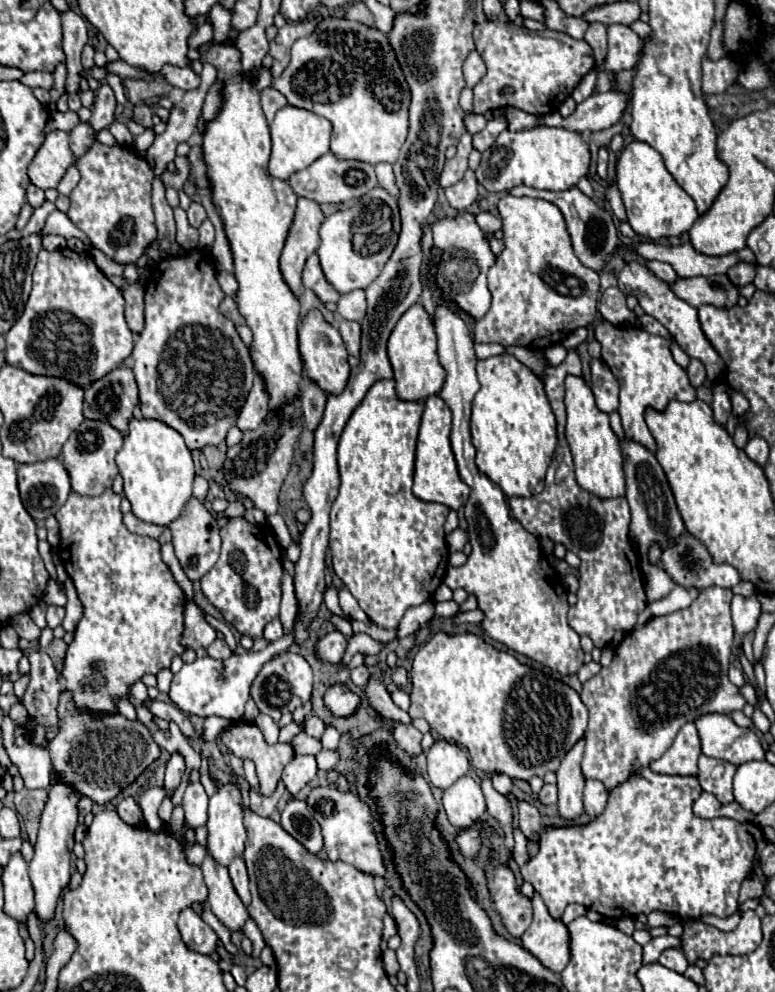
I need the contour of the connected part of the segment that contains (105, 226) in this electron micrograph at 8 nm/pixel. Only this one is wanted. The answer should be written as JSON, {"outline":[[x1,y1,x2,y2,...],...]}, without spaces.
{"outline":[[96,141,84,157,76,159,76,167,82,179,70,193,68,219,112,261,120,265,136,263,144,249,156,239,156,223,150,201,154,173,150,165,126,147,108,147]]}

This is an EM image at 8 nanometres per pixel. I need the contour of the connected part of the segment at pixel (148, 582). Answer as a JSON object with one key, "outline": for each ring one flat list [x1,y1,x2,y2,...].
{"outline":[[106,489,102,495,98,497,80,497,80,493,72,491,68,501,58,509,56,513,56,521,60,525,60,537,62,537,62,543,58,545,58,555,60,555,60,561,66,569,66,573,70,575,74,587,76,587,76,593,78,593,78,599,84,607,84,613,82,613,82,619,78,621,76,625,76,631,74,631,74,641,68,645,68,651,66,651,66,657,64,657,64,667,60,671,60,681,64,685,64,689,68,689,72,693,72,699,76,701,76,707,78,709,92,709,92,713,118,713,118,705,116,705,116,699,128,699,130,697,130,687,140,681,146,673,160,673,162,669,170,669,170,663,174,659,174,655,182,655,186,651,186,645,182,645,182,635,184,635,184,605,186,605,186,595,184,591,180,589,180,585,174,581,168,565,162,561,162,553,160,553,160,543,156,539,150,539,150,537,142,537,142,535,136,535,136,533,130,533,122,521,122,511,120,511,120,501,122,501,122,495,114,493,112,489]]}

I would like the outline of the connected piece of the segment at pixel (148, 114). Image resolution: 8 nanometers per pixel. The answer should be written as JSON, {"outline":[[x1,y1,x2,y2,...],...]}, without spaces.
{"outline":[[138,105,138,107,134,107,134,121,136,123,140,123,142,127,152,127,152,111,150,111,150,107,146,107,146,105]]}

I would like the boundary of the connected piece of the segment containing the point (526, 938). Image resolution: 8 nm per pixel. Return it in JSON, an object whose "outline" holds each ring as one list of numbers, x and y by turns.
{"outline":[[536,893,532,899,534,919,526,933,520,937,524,949,528,949,544,967,554,973,562,973,562,969,570,961,570,933,562,921,550,917,544,901]]}

